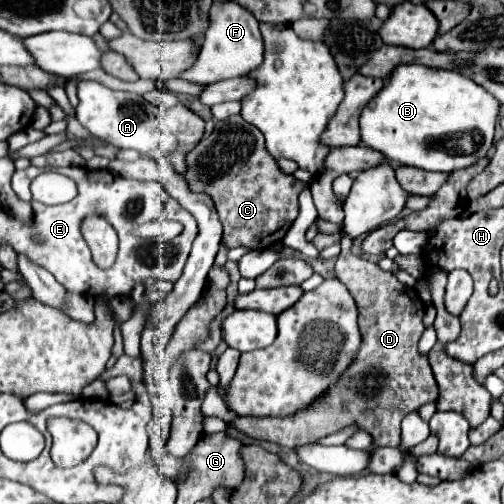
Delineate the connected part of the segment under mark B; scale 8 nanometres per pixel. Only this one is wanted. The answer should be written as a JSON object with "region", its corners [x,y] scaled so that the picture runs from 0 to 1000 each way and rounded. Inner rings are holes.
{"region":[[[794,127],[782,139],[782,151],[774,151],[766,171],[758,175],[758,183],[750,183],[750,190],[734,198],[734,206],[726,206],[726,214],[718,218],[714,262],[718,286],[758,302],[778,321],[857,341],[897,341],[937,329],[968,306],[988,234],[992,202],[929,151],[913,143],[877,143],[865,135],[845,135],[837,127]]]}

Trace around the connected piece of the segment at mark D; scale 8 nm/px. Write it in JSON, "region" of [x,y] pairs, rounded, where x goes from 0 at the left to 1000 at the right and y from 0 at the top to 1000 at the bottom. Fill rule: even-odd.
{"region":[[[698,472],[679,476],[679,500],[667,520],[667,548],[694,571],[714,619],[710,643],[718,659],[718,690],[702,714],[702,726],[679,742],[671,770],[631,794],[623,810],[599,813],[571,829],[476,825],[472,833],[464,833],[460,845],[488,857],[492,865],[583,889],[591,881],[635,873],[694,841],[710,841],[710,849],[742,865],[742,885],[790,885],[798,829],[810,817],[825,817],[837,802],[869,790],[869,762],[857,746],[849,706],[833,702],[829,694],[829,679],[841,659],[837,591],[825,579],[810,579],[821,571],[790,560],[778,540],[762,540],[750,524],[694,504],[694,488]],[[726,746],[746,746],[758,766],[726,774]]]}

